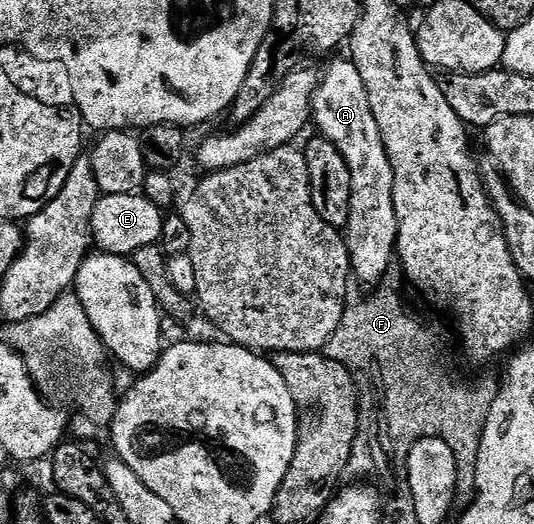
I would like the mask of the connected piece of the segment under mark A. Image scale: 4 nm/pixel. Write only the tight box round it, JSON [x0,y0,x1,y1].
[312,58,400,284]

